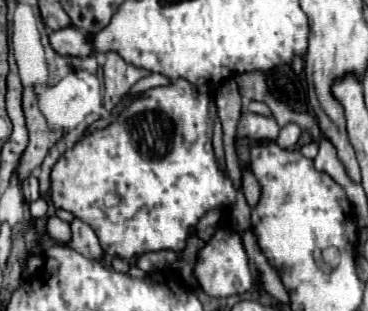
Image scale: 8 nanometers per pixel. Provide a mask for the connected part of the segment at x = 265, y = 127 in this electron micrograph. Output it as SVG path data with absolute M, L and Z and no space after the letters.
M241 114L237 124L237 138L251 138L255 144L261 140L277 140L279 126L273 116L261 114Z

